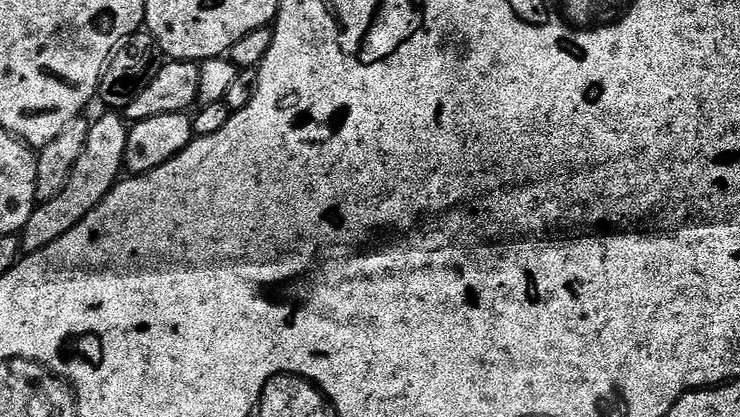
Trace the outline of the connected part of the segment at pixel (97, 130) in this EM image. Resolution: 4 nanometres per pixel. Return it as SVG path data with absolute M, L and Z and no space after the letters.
M108 110L103 114L105 116L98 117L96 121L93 119L89 123L86 150L82 150L82 158L78 158L70 174L70 182L66 182L66 190L62 190L62 194L58 194L52 200L37 203L35 210L30 214L19 237L21 249L25 253L42 250L50 246L50 242L62 238L62 234L74 230L74 226L78 226L78 222L82 222L82 218L86 218L86 214L90 214L90 210L94 210L121 179L130 124L123 115L115 111Z

